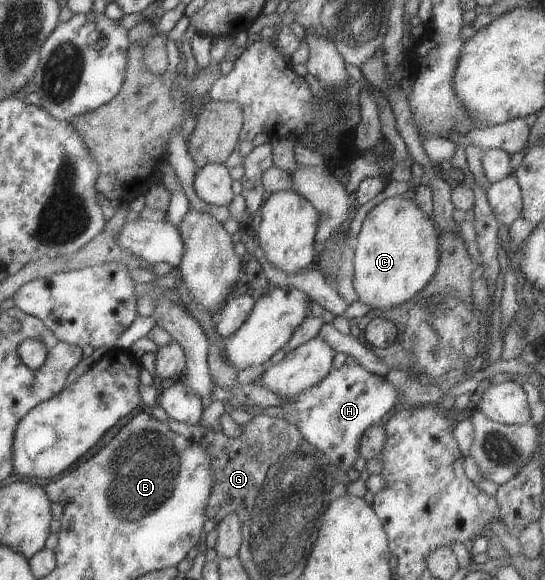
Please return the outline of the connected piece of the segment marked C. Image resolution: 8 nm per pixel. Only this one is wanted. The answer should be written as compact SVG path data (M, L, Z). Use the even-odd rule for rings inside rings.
M390 196L370 209L355 237L351 282L358 301L374 311L397 306L420 291L438 267L440 232L410 198Z

